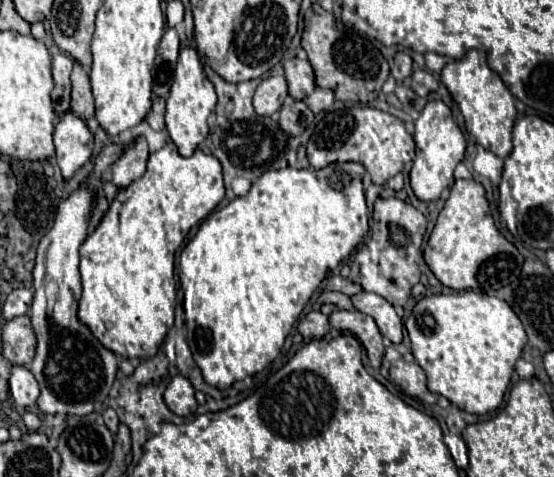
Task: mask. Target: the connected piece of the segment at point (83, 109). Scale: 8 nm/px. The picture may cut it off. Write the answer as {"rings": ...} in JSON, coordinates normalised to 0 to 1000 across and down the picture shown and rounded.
{"rings":[[[135,130],[132,155],[128,155],[128,231],[153,252],[168,243],[168,201],[164,201],[161,155],[150,147],[143,130]]]}

